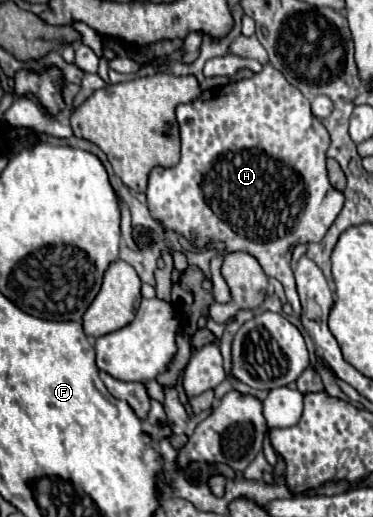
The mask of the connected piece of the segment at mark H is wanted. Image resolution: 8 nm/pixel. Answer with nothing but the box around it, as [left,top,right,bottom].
[146,63,344,317]

